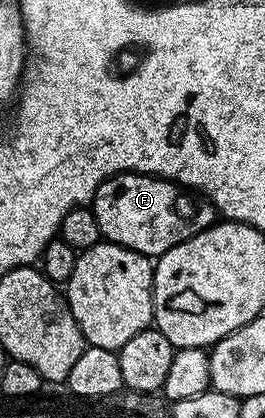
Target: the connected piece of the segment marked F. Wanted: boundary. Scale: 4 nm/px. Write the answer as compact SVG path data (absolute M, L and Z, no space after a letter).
M121 172L109 176L96 190L92 207L103 241L119 244L151 258L163 256L172 250L172 246L180 246L180 242L211 228L216 222L214 205L205 196L172 180L145 176L142 172Z

